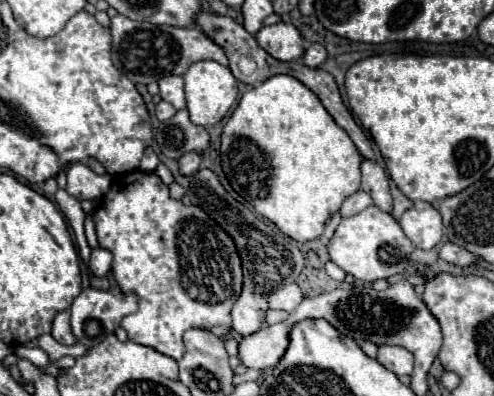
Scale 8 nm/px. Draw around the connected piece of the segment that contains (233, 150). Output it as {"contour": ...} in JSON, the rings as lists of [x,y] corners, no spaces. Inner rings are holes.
{"contour":[[[277,74],[247,90],[221,134],[221,166],[237,194],[241,194],[257,214],[271,220],[283,234],[297,242],[309,242],[323,234],[327,220],[341,208],[343,200],[361,186],[361,156],[345,130],[341,130],[321,100],[297,78]]]}

